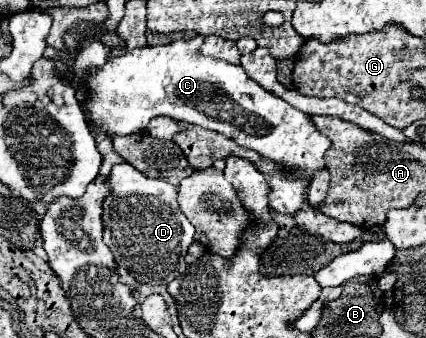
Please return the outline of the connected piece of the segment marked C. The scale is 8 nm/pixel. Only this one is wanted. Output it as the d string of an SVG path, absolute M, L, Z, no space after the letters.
M198 35L190 41L174 41L162 47L142 47L108 61L100 69L92 69L88 77L88 95L86 95L86 107L90 119L96 123L100 133L108 133L108 135L132 135L136 131L144 131L150 119L156 115L168 115L222 133L224 137L234 139L240 147L252 149L262 157L270 159L272 163L278 163L280 167L288 169L288 173L284 175L282 173L266 175L270 187L268 201L270 201L270 209L278 213L284 215L298 213L308 203L308 189L314 175L326 167L324 153L330 147L330 139L316 129L312 115L292 107L282 97L268 93L262 85L252 81L240 65L236 67L222 59L200 55L198 49L202 43L202 37Z

